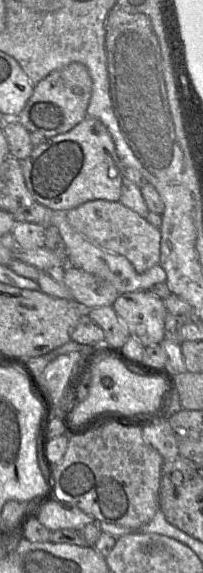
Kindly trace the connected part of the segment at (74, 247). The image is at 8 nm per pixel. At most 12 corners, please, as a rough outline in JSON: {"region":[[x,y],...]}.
{"region":[[52,211],[69,265],[107,280],[119,294],[166,281],[159,264],[138,273],[126,257],[105,251]]}

